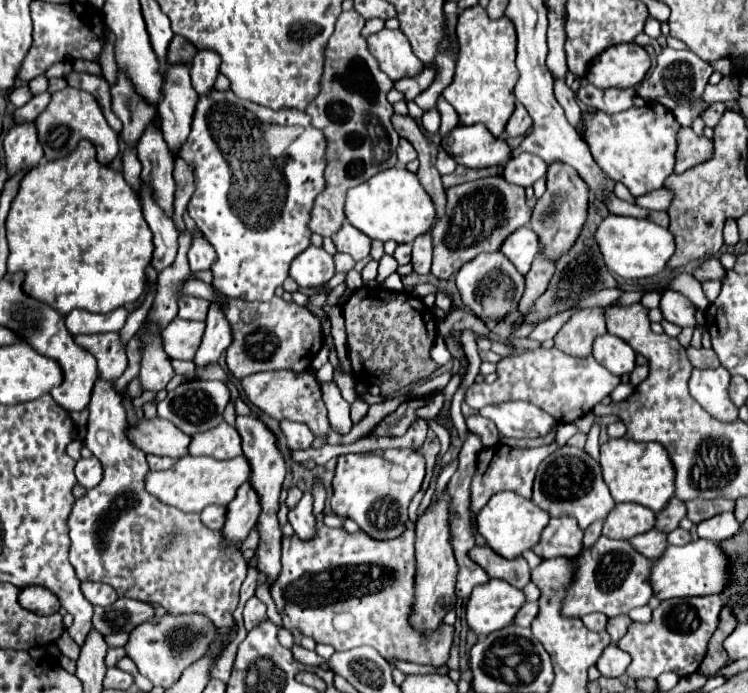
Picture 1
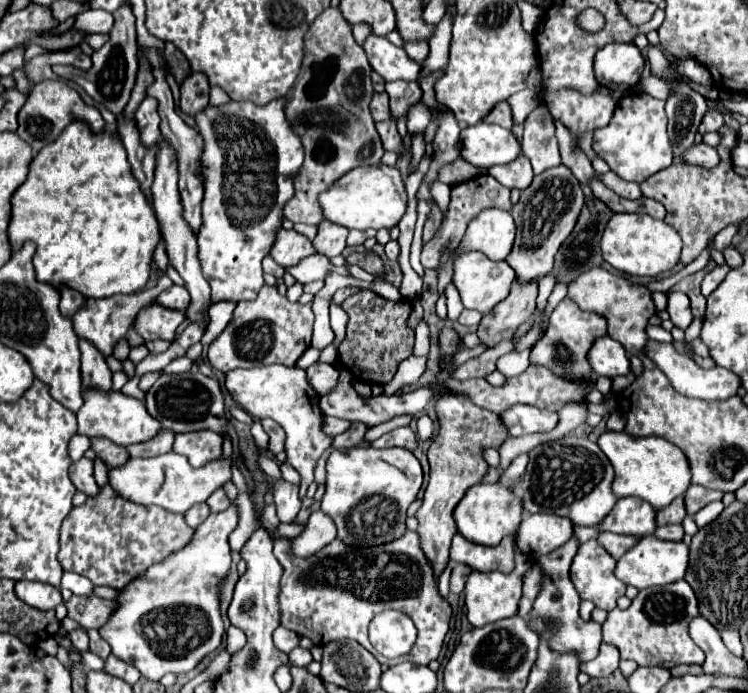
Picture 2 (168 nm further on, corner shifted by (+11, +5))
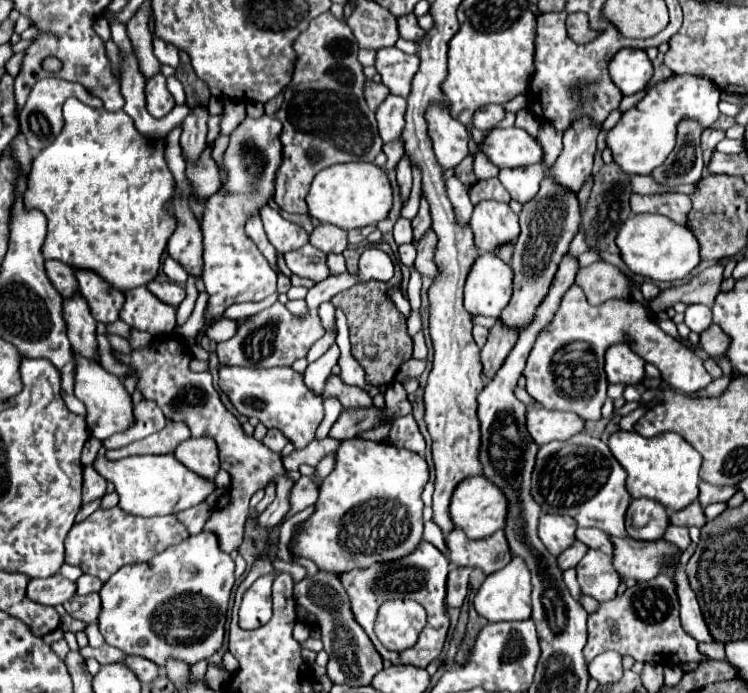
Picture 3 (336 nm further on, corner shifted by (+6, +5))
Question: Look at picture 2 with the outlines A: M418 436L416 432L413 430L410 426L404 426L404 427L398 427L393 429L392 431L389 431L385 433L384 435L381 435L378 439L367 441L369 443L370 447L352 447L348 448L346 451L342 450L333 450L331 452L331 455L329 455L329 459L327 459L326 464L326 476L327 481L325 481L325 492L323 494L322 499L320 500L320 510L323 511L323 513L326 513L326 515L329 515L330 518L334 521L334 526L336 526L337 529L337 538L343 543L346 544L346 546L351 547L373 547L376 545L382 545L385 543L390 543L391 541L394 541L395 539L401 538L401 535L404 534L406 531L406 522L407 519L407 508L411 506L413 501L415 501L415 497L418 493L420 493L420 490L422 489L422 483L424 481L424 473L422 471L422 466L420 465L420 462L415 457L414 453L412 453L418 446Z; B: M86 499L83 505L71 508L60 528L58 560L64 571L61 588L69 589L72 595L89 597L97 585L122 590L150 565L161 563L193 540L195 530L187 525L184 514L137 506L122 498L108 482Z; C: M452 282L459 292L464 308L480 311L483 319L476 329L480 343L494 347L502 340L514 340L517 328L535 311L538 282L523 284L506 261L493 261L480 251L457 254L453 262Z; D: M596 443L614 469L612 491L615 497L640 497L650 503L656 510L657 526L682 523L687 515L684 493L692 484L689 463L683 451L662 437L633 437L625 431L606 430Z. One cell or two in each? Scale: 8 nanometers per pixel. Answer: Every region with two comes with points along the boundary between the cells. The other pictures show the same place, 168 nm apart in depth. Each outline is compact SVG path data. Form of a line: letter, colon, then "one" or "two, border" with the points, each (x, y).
A: two, border (370, 446), (376, 448), (397, 446), (408, 448), (412, 451)
B: two, border (64, 572), (71, 571), (82, 574), (95, 586)
C: two, border (515, 278), (509, 287), (508, 295), (483, 315)
D: two, border (683, 496), (679, 494), (663, 508), (656, 511)

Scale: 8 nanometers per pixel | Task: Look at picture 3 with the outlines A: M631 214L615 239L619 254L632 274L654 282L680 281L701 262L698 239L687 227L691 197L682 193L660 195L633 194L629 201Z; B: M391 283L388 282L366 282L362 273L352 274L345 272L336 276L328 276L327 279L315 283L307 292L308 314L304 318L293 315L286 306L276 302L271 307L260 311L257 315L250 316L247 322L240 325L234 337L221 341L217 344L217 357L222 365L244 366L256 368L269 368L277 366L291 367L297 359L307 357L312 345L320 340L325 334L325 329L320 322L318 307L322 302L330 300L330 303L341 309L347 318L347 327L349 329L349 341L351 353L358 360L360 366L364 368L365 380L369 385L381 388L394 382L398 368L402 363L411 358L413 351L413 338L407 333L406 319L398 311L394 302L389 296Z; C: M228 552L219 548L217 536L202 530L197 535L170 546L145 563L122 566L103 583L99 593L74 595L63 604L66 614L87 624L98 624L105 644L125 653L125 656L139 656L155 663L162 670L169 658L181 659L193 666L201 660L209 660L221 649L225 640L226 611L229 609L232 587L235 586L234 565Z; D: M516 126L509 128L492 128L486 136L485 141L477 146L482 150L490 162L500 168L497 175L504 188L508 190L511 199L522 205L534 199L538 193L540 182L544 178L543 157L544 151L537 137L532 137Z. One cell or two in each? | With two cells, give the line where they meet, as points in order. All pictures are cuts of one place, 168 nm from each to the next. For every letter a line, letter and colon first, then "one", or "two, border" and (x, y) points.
A: two, border (631, 214), (641, 212), (663, 214), (686, 226)
B: two, border (365, 282), (361, 281), (340, 290), (331, 300)
C: two, border (99, 593), (100, 611), (98, 623)
D: two, border (542, 164), (533, 163), (525, 166), (500, 168)

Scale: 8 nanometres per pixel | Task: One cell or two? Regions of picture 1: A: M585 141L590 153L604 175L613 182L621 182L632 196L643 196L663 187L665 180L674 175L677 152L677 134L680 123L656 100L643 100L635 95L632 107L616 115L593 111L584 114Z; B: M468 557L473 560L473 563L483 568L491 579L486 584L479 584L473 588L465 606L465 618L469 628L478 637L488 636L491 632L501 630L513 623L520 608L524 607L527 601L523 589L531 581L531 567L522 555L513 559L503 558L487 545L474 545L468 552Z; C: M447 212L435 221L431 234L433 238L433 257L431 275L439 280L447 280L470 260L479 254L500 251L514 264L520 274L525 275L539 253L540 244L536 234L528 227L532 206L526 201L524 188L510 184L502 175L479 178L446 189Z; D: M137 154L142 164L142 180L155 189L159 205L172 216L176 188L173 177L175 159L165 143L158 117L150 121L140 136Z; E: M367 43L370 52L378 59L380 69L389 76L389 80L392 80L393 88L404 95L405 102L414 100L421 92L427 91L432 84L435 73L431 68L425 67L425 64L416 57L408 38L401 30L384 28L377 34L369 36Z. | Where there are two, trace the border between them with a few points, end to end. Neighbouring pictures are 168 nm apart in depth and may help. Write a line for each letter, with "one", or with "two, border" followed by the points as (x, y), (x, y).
A: one
B: two, border (491, 579), (498, 577), (522, 589)
C: two, border (527, 226), (518, 227), (499, 246), (499, 250)
D: one
E: two, border (425, 69), (413, 76), (398, 79), (394, 83)

